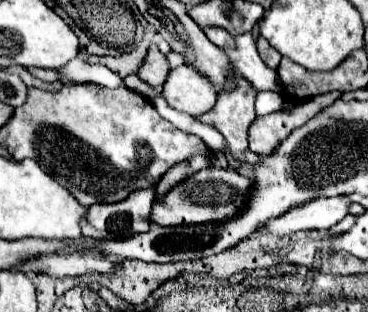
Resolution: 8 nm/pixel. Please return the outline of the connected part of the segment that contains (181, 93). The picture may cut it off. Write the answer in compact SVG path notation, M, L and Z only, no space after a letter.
M188 65L172 69L162 89L162 97L170 107L192 117L208 113L216 103L216 95L214 85Z

